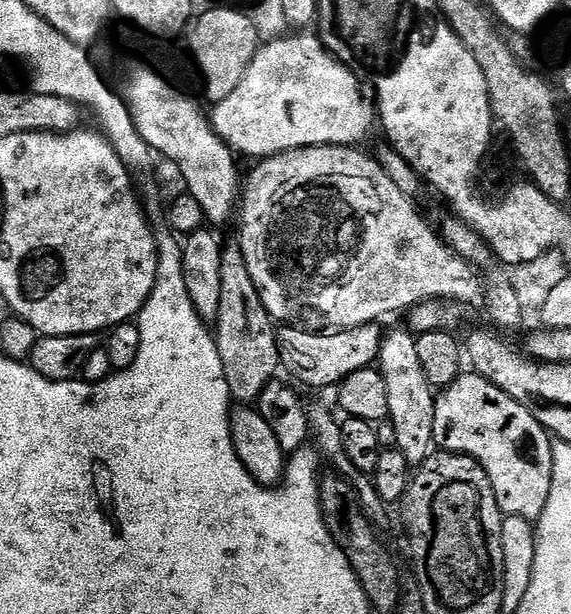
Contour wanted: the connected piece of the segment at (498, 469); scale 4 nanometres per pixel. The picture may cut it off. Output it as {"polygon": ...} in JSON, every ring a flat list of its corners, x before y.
{"polygon":[[475,372,461,373,435,395,434,443,441,451,467,454,486,472,501,515,535,520,550,498,552,443,549,431,518,400]]}

